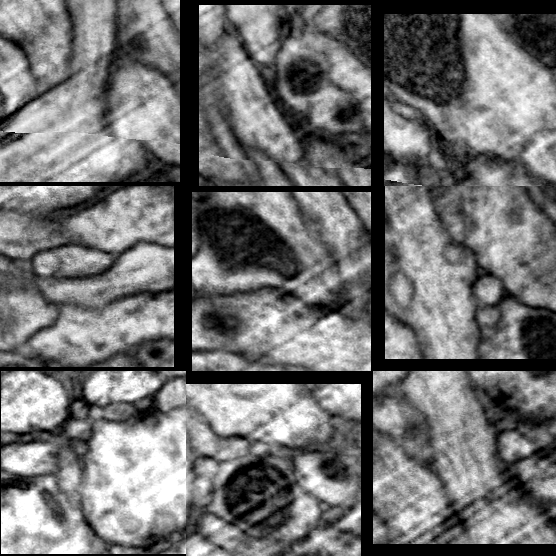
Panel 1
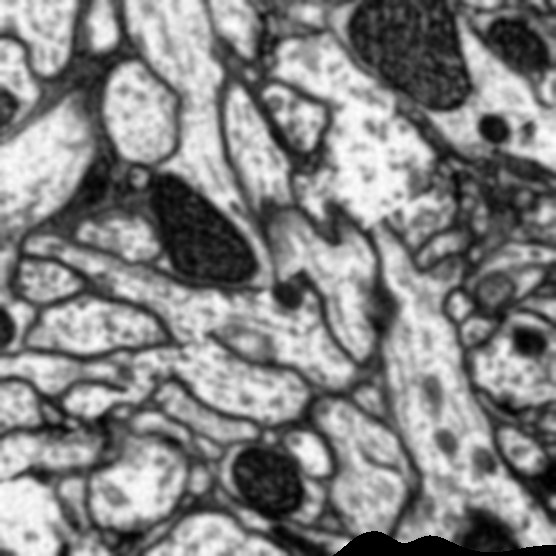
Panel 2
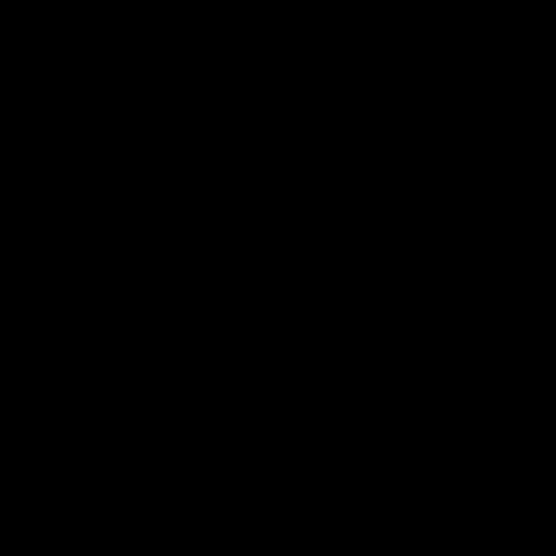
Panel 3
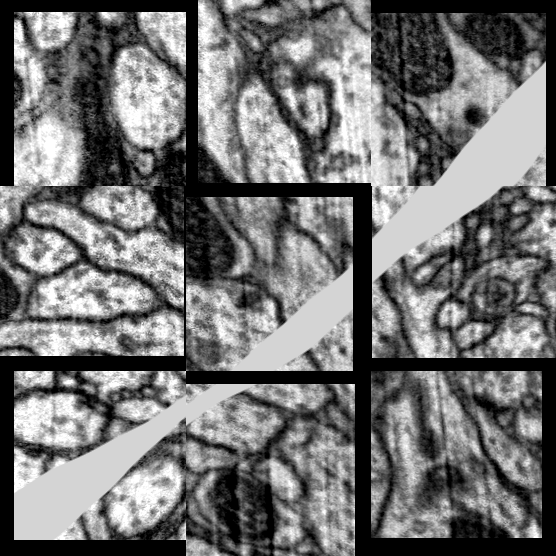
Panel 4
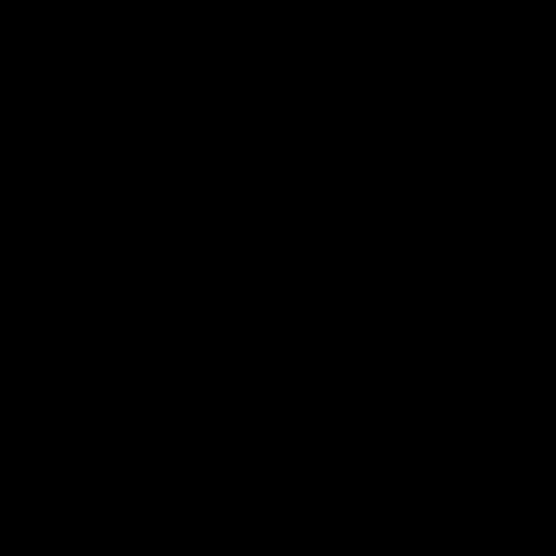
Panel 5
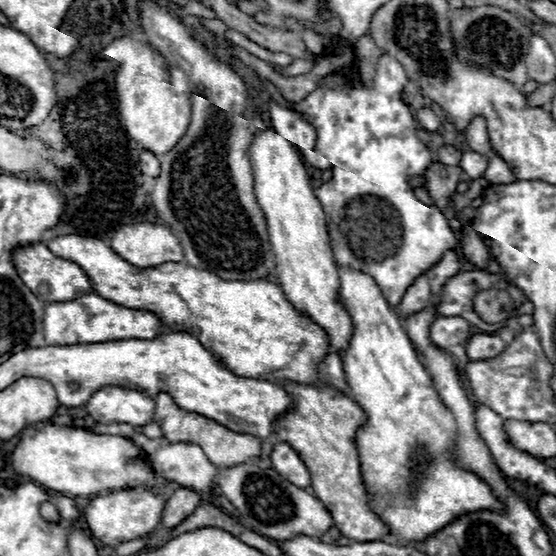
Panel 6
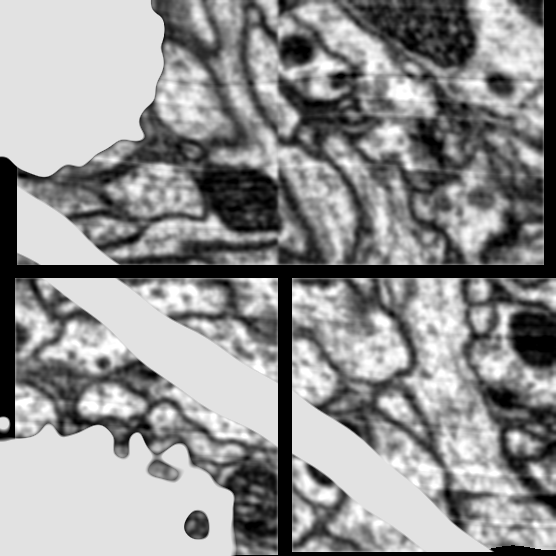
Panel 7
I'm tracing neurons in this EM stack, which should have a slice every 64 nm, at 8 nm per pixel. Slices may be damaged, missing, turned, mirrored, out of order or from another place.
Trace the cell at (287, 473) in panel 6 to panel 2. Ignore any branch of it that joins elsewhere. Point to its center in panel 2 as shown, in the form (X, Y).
(312, 452)

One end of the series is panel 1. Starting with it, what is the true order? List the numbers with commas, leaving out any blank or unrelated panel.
1, 7, 2, 4, 6

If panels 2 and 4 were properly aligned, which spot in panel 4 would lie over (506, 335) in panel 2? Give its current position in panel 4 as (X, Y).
(500, 335)

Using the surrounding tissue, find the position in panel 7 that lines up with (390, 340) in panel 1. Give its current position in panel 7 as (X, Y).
(386, 331)

